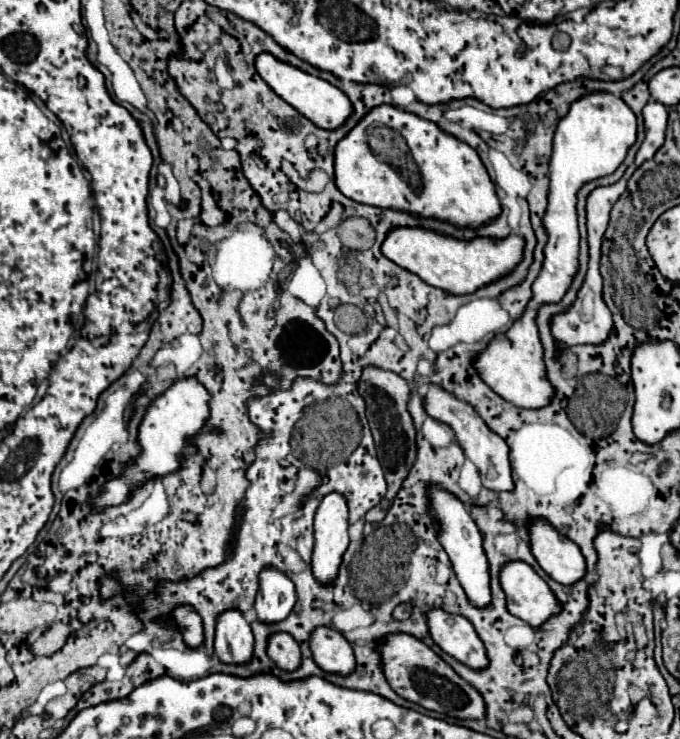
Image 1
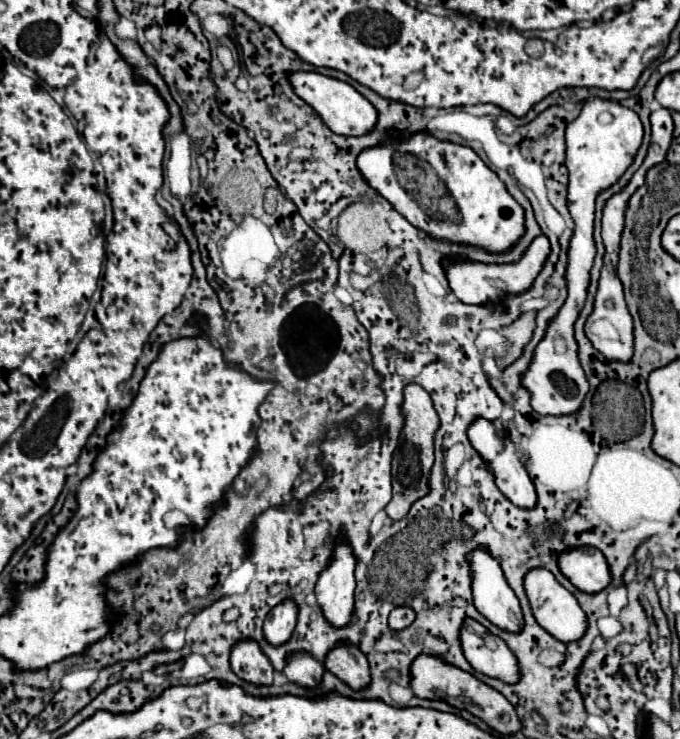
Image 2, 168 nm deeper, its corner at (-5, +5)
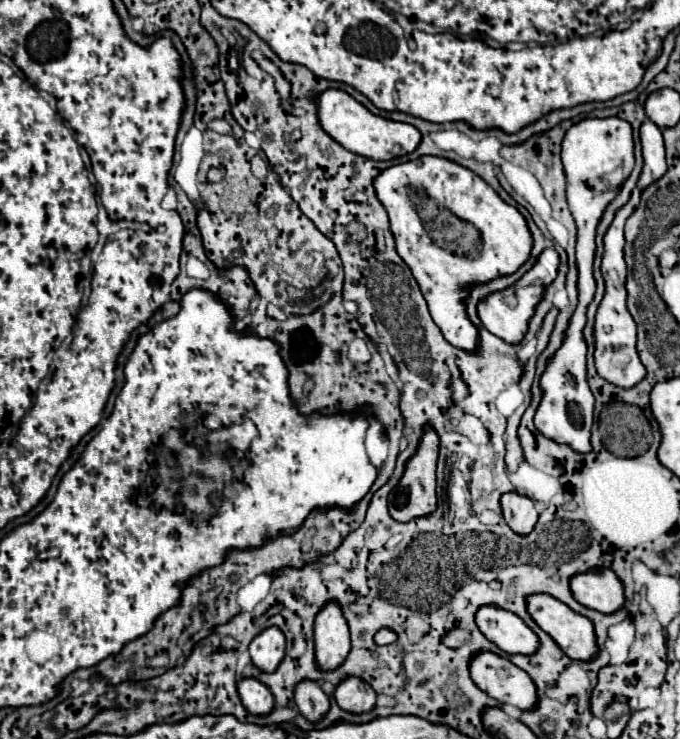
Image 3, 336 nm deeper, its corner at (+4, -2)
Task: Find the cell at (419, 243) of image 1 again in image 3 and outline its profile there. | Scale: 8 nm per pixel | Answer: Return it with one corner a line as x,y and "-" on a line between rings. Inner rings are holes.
548,247
542,251
542,255
538,257
536,265
520,279
516,281
510,289
506,291
498,291
494,295
490,295
488,299
484,299
480,305
478,305
478,315
482,319
482,325
494,333
496,337
500,337
502,341
510,343
510,345
516,345
524,339
524,335
528,333
528,321
530,317
534,315
538,303
542,301
542,293
544,289
556,279
556,273
558,273
558,267
560,267
560,255
556,253
554,247

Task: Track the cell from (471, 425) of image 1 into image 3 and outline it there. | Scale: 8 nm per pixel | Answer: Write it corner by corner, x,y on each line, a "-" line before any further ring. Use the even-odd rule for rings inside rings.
506,493
500,503
508,527
522,537
530,535
538,521
538,511
534,507
534,501
518,493

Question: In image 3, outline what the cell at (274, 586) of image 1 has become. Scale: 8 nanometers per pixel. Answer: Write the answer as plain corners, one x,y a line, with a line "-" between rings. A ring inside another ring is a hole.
264,629
248,647
250,661
266,673
274,673
278,665
284,659
284,649
286,649
286,637
280,629

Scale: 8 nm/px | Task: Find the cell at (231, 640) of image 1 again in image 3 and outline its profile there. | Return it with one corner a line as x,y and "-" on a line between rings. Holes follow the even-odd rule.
254,679
240,681
238,683
238,693
240,693
242,705
252,715
264,717
264,715
272,713
272,709
274,709
274,695
260,681
254,681

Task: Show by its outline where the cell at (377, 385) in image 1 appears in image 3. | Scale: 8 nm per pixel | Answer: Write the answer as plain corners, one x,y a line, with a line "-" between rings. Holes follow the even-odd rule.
426,427
416,455
406,465
402,481
388,497
390,515
396,521
412,521
416,517
426,517
436,511
436,459
438,459
438,435
430,427

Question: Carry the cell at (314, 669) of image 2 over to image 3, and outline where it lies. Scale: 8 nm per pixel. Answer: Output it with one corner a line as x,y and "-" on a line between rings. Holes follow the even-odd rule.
302,681
302,685
298,685
298,689
294,691
294,701
296,701
298,711
310,723
320,721
330,711
330,701
326,693
314,681

